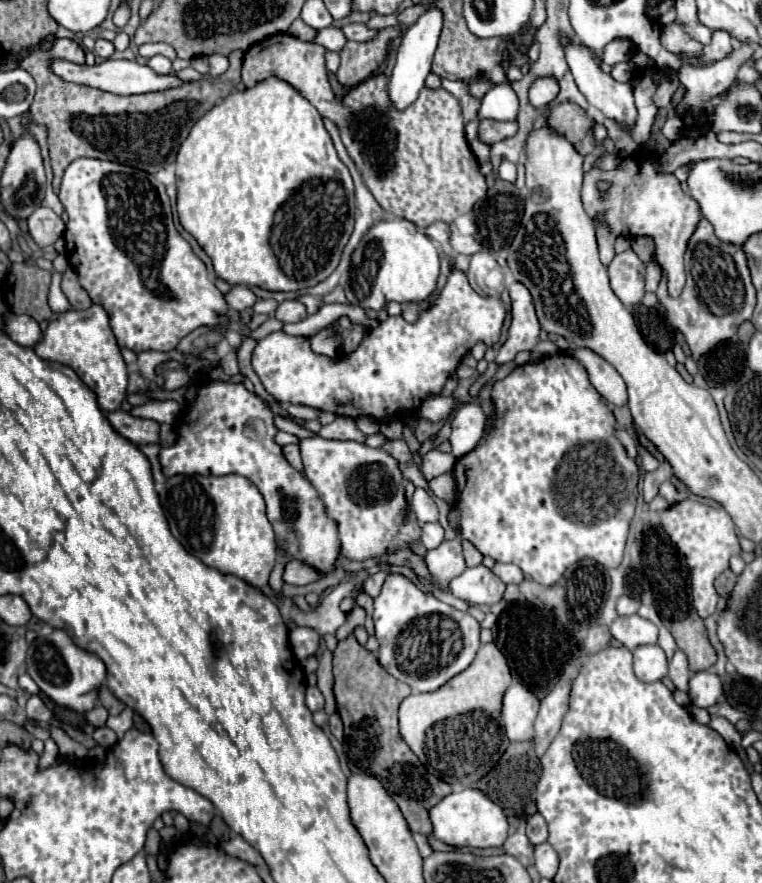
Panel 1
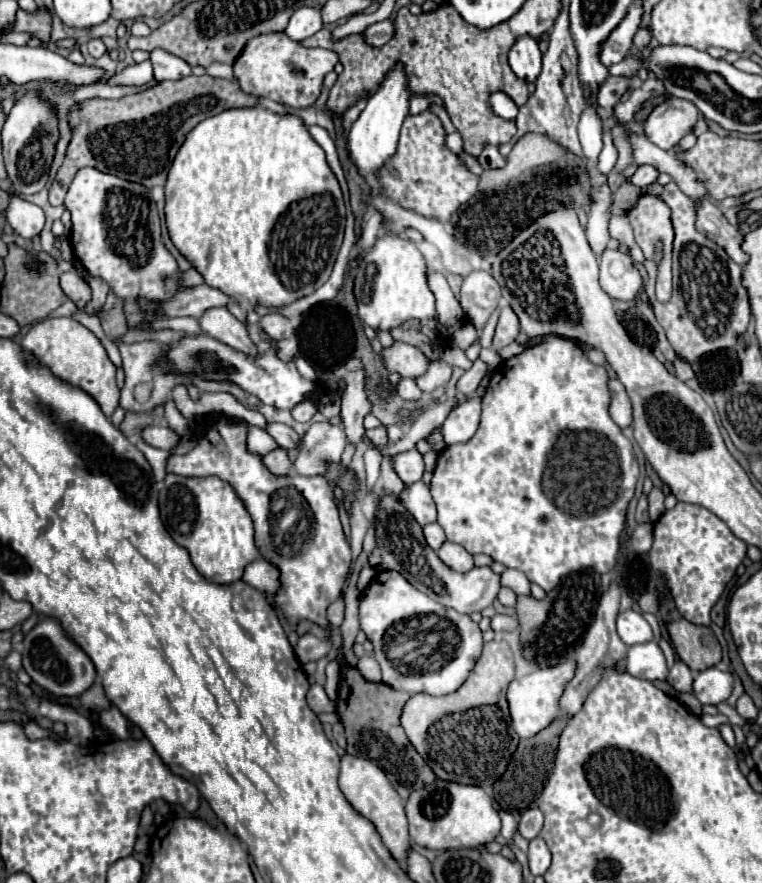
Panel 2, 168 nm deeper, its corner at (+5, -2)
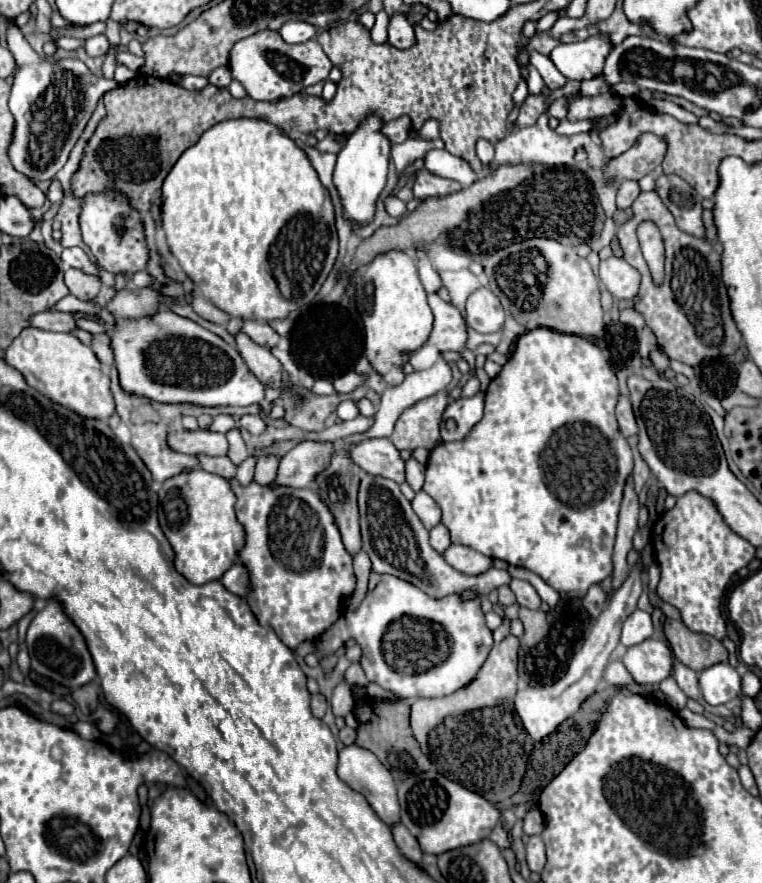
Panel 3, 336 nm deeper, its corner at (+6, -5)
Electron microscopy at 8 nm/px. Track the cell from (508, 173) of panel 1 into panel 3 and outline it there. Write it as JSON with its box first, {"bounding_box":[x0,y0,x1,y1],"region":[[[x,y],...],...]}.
{"bounding_box":[477,140,495,170],"region":[[[479,140],[479,142],[477,142],[477,156],[479,156],[479,160],[483,162],[483,168],[489,170],[489,168],[491,168],[491,162],[493,162],[493,156],[495,156],[493,144],[487,142],[487,140]]]}

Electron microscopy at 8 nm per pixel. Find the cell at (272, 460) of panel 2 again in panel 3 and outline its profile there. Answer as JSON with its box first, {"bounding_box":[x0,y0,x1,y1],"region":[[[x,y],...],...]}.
{"bounding_box":[255,454,279,486],"region":[[[269,454],[269,456],[259,456],[257,466],[255,466],[255,482],[267,486],[273,484],[277,478],[277,468],[279,468],[279,458]]]}

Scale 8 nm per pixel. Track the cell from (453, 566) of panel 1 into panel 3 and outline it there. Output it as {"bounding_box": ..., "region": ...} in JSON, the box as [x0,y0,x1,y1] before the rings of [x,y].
{"bounding_box":[443,544,491,576],"region":[[[451,544],[451,546],[443,552],[443,558],[445,558],[457,572],[471,574],[471,576],[483,574],[485,570],[491,568],[491,558],[475,552],[473,548],[459,546],[459,544]]]}

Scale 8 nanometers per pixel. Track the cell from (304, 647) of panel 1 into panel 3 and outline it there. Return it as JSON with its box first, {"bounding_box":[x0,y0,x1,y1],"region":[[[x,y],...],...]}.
{"bounding_box":[317,574,493,698],"region":[[[371,574],[369,592],[359,608],[345,612],[323,632],[317,650],[323,656],[335,652],[347,640],[355,640],[363,648],[361,666],[369,682],[401,698],[447,696],[475,678],[493,646],[479,604],[479,600],[463,602],[457,596],[433,600],[405,580]]]}

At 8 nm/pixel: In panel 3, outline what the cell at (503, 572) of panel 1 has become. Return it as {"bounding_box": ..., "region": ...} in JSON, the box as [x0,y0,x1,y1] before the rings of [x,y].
{"bounding_box":[511,580,541,610],"region":[[[511,580],[511,590],[513,594],[517,596],[517,604],[519,606],[525,606],[525,608],[531,608],[531,610],[537,610],[541,606],[541,598],[537,596],[535,588],[525,582],[525,580]]]}

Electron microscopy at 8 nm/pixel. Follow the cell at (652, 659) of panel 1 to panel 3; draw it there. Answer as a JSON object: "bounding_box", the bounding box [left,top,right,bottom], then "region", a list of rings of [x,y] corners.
{"bounding_box":[623,638,673,684],"region":[[[649,638],[629,648],[623,656],[623,664],[635,682],[659,684],[669,676],[673,656],[667,642],[659,638]]]}

